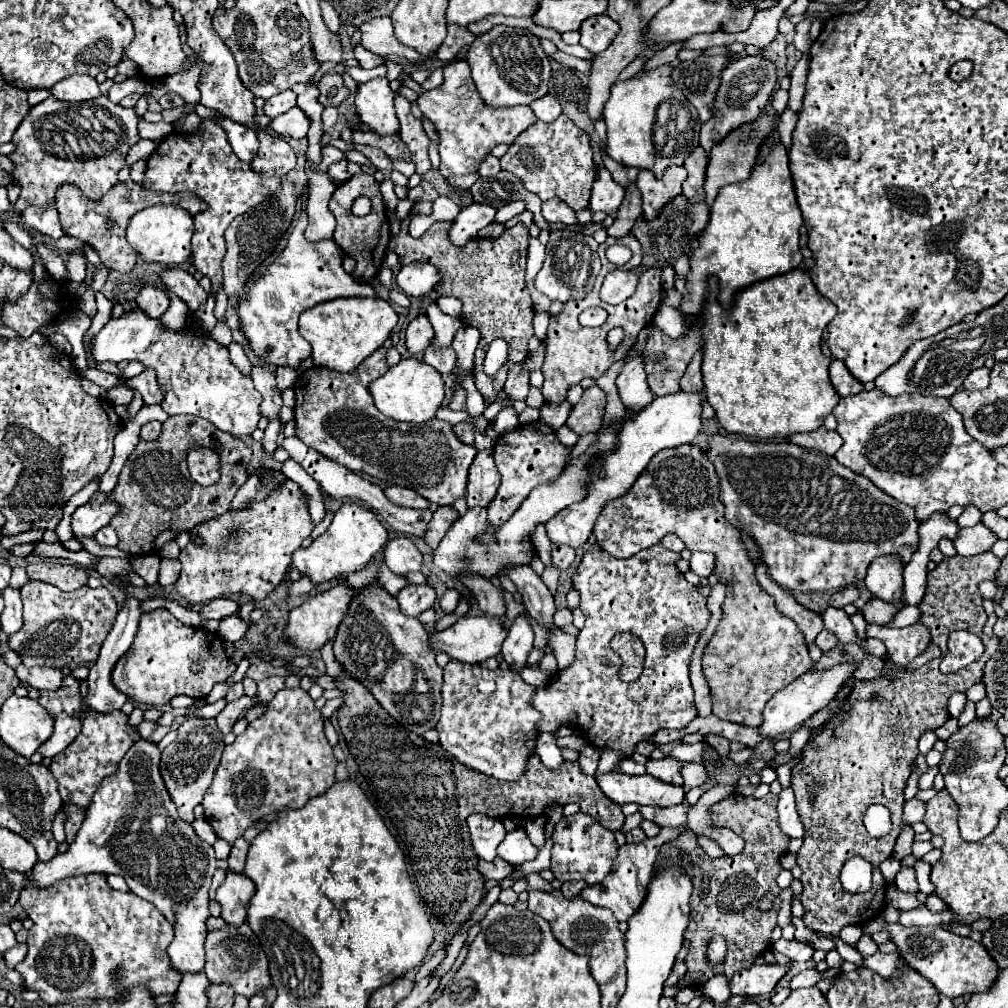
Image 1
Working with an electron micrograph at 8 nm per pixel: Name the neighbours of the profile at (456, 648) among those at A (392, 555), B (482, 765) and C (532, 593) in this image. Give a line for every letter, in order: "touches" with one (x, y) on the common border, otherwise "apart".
A: apart
B: touches (463, 661)
C: apart

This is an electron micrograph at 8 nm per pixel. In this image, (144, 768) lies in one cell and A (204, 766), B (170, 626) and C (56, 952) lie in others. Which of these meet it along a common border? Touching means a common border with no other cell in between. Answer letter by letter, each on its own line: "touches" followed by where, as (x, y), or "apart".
A: touches (168, 794)
B: apart
C: touches (168, 921)

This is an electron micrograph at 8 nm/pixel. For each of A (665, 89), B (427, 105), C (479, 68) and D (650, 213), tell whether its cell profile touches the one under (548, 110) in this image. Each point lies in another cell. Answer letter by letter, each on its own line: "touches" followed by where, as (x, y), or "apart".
A: apart
B: touches (533, 112)
C: touches (538, 98)
D: apart

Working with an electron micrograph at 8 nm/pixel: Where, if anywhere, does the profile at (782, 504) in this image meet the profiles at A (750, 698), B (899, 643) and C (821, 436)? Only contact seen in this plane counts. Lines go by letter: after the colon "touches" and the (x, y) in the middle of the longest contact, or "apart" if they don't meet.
A: touches (720, 491)
B: apart
C: touches (810, 448)

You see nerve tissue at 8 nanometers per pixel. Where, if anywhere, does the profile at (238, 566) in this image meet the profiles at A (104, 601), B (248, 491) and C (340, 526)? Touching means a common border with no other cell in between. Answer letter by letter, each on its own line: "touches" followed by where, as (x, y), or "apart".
A: apart
B: touches (244, 506)
C: touches (293, 555)

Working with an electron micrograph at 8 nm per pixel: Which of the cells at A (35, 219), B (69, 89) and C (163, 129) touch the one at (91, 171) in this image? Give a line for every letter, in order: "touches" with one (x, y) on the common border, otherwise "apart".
A: touches (36, 206)
B: touches (74, 102)
C: touches (137, 127)

